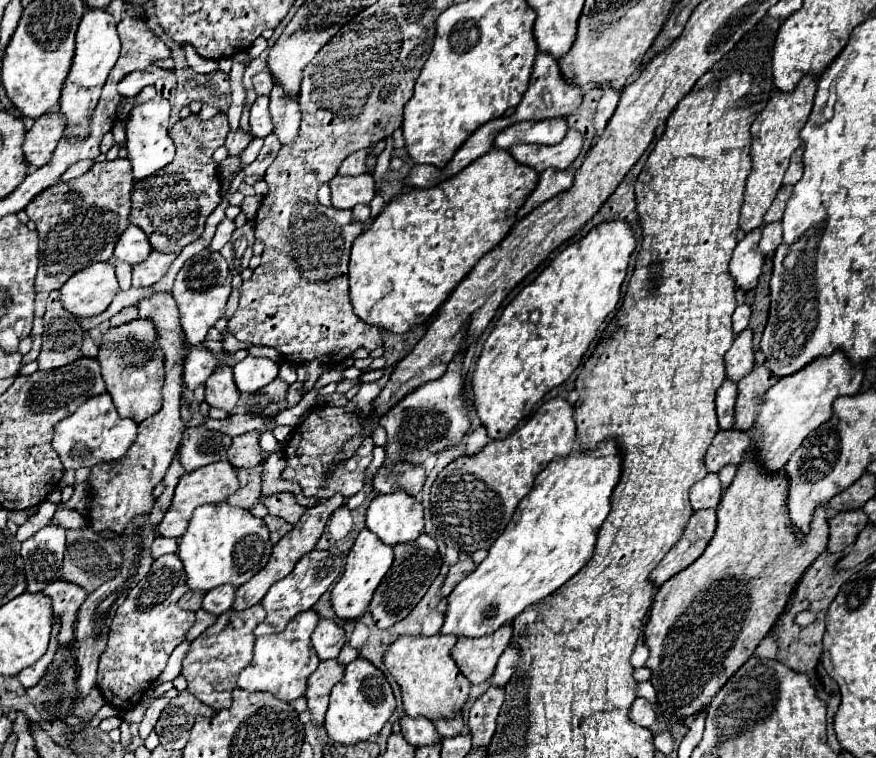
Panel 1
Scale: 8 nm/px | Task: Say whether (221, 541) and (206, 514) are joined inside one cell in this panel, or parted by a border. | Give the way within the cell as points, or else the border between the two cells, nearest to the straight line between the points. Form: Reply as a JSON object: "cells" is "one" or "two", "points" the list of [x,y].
{"cells":"one","points":[[210,528]]}

